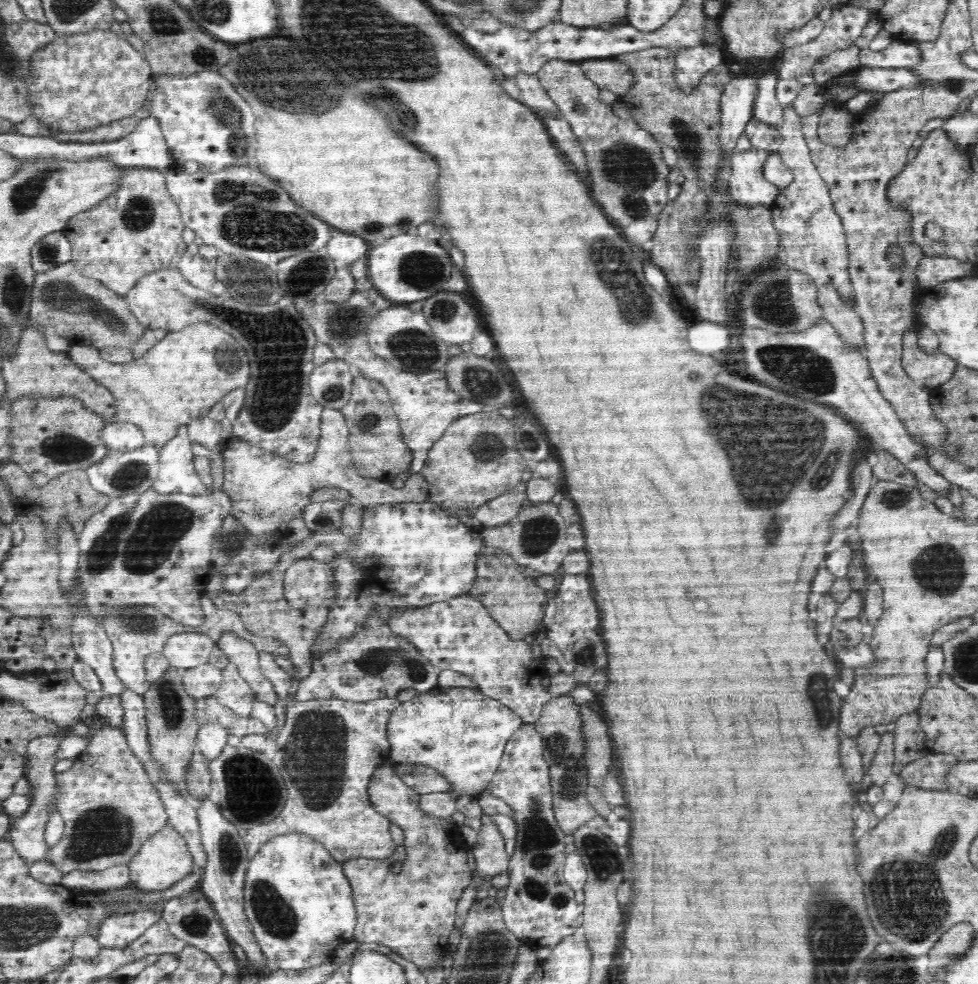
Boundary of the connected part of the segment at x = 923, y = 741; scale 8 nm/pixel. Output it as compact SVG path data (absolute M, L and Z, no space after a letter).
M918 711L899 716L893 730L894 760L896 764L908 764L935 752L926 750L932 746L926 733L920 728Z

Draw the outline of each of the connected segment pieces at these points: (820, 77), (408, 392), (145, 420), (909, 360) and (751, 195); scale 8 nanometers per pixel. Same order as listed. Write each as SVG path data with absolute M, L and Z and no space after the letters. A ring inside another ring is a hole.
M856 45L846 50L836 50L828 54L826 58L822 58L820 62L816 62L810 75L812 74L817 84L822 85L830 79L847 74L853 69L856 70L860 66L860 52L861 49Z
M355 291L348 300L339 303L320 298L315 303L302 306L300 311L314 330L318 342L328 344L328 347L334 350L335 359L345 361L355 372L386 386L394 412L400 418L404 444L412 453L412 464L407 471L410 475L418 474L424 469L432 444L457 418L491 410L482 403L455 394L448 386L443 371L411 373L391 366L384 358L377 356L370 347L367 332L370 320L376 318L380 310L374 308L366 292Z
M196 322L179 332L168 333L143 358L125 364L111 364L100 357L97 348L81 344L72 345L67 354L114 396L116 414L106 422L134 424L144 433L147 444L161 449L176 436L179 426L208 414L228 392L248 384L250 360L238 346L228 332L207 322Z
M917 323L916 328L904 331L902 367L918 384L930 385L931 389L934 389L951 379L958 365L942 352L934 352L934 354L923 352L918 345L919 328L920 325Z
M749 148L736 151L731 156L731 175L729 194L742 207L766 205L771 207L779 193L776 185L768 182L763 175L762 167L768 152L761 148Z

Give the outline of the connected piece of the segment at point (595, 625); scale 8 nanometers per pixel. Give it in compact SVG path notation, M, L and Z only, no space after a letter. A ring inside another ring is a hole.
M566 574L562 578L562 584L558 586L560 594L548 600L548 608L544 620L545 626L552 626L552 632L548 634L556 646L560 646L559 651L564 652L568 648L572 648L574 642L578 642L580 638L588 638L590 632L596 632L600 628L600 616L594 604L594 598L590 596L590 582L584 574ZM560 618L562 618L562 628L560 628Z

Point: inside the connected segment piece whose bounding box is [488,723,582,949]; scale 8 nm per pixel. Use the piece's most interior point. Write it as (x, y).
(539, 908)

